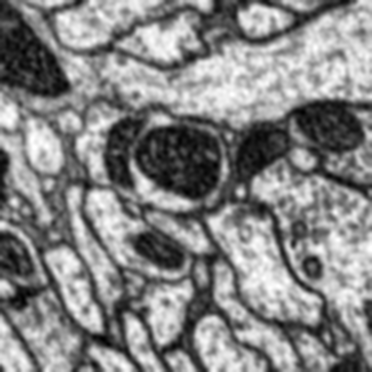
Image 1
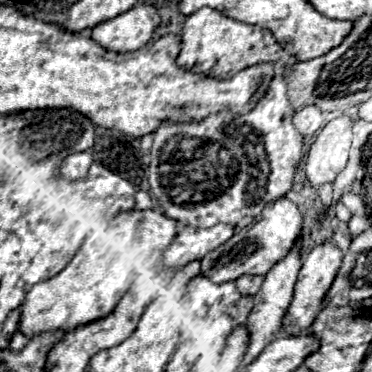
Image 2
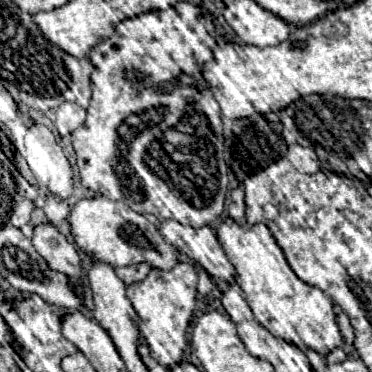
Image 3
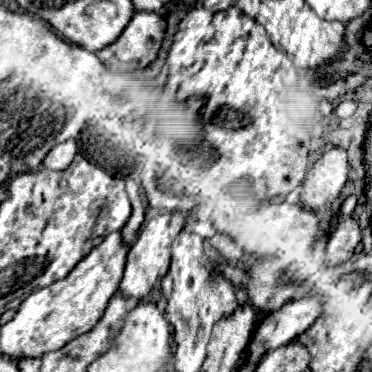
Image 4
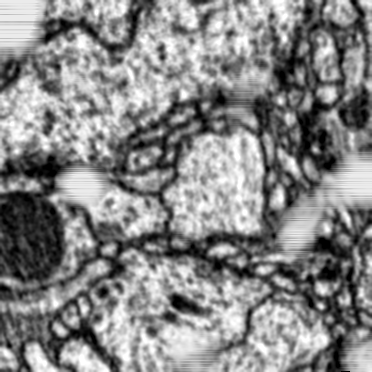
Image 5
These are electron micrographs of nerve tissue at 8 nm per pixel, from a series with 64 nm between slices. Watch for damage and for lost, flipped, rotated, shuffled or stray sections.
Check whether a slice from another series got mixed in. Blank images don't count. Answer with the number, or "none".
5

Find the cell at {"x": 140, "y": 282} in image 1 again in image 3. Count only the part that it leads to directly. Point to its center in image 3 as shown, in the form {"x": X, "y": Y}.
{"x": 131, "y": 275}

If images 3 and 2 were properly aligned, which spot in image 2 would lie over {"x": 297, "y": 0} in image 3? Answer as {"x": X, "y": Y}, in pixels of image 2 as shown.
{"x": 85, "y": 12}

